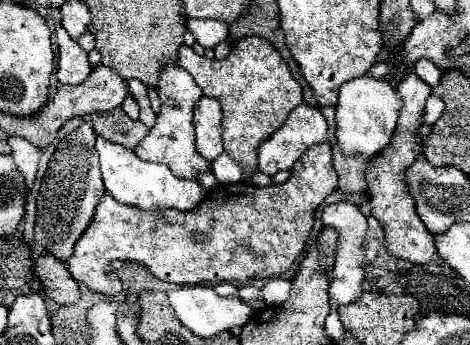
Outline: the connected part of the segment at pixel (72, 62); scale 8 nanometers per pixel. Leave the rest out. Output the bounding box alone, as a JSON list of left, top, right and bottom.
[56,26,92,84]

